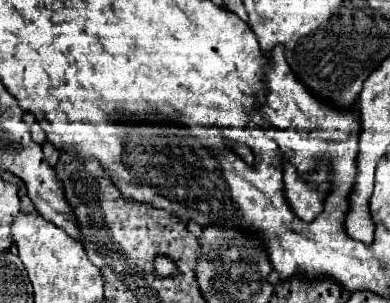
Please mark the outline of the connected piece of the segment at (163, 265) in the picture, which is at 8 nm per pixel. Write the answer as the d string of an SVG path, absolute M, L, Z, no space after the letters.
M158 255L154 257L154 273L156 277L174 277L174 273L178 273L178 267L170 257Z

